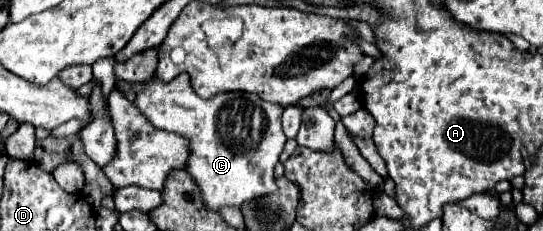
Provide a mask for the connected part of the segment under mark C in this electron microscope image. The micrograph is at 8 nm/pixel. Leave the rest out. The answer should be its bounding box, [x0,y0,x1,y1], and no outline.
[133,73,287,211]

